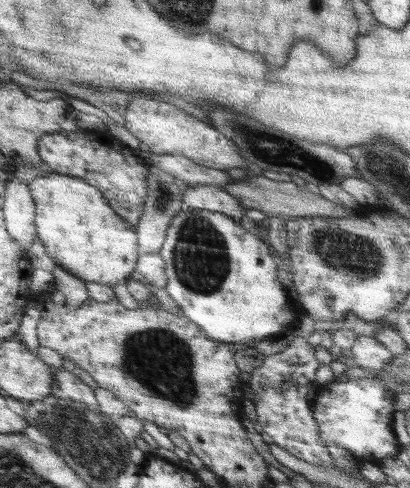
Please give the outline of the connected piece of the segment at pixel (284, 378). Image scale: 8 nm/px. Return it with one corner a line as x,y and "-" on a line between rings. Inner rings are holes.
295,337
283,351
280,349
276,354
265,356
265,360
261,365
251,372
249,383
256,395
254,405
256,413
258,414
257,421
262,426
263,432
272,437
273,443
283,447
288,453
308,463
321,465
326,469
332,469
336,468
334,466
334,460
332,456
330,456
327,446
324,445
319,436
319,429
313,419
313,411
307,400
308,391
310,391
312,387
317,386
316,371
318,367
322,365
316,360
314,347
308,343
307,338
308,337

